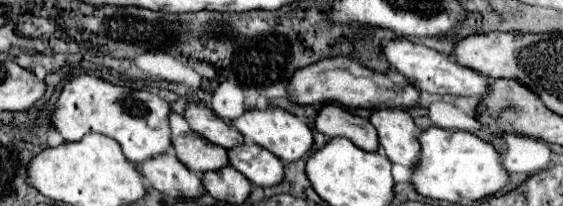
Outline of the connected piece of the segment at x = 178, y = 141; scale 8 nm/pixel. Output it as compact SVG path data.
M194 132L176 136L172 140L174 150L178 154L178 160L192 172L204 174L210 170L220 170L228 166L228 150L220 148L204 138L200 138Z

